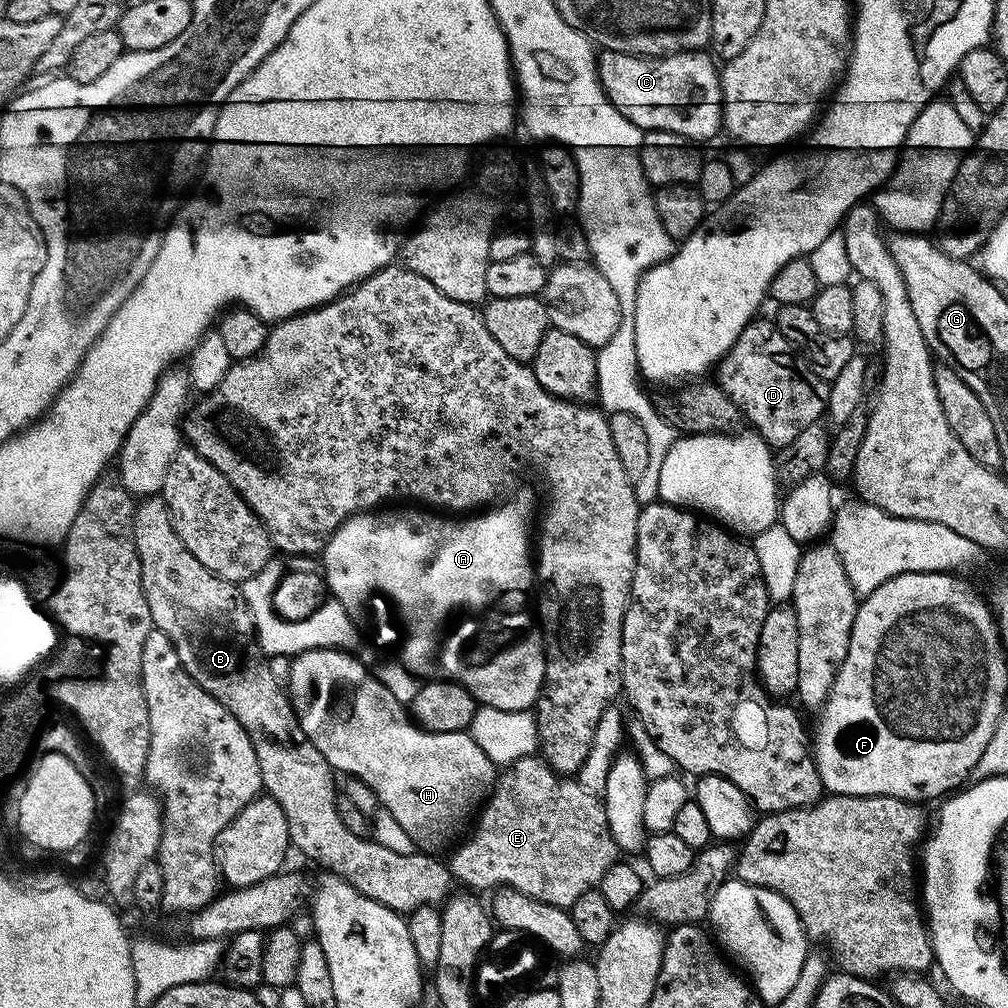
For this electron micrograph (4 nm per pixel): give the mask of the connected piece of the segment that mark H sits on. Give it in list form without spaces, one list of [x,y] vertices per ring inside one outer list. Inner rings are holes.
[[[316,648],[297,655],[291,661],[293,664],[292,669],[288,672],[288,680],[286,676],[286,691],[291,699],[292,708],[296,711],[298,722],[302,726],[306,738],[310,738],[310,742],[314,742],[314,746],[318,746],[318,750],[332,769],[337,773],[345,772],[345,777],[356,777],[366,786],[370,786],[370,789],[377,795],[379,807],[390,810],[390,814],[394,814],[395,820],[402,825],[402,830],[406,830],[406,834],[410,834],[417,849],[440,850],[436,848],[442,847],[463,826],[464,819],[468,815],[471,817],[488,799],[488,794],[491,792],[493,784],[496,783],[497,765],[492,764],[490,758],[486,758],[486,754],[482,754],[482,746],[478,746],[478,742],[474,742],[474,738],[467,731],[425,732],[406,711],[405,705],[400,704],[398,698],[394,698],[394,694],[390,694],[390,690],[386,690],[384,683],[370,671],[370,668],[367,668],[362,661],[355,660],[352,655],[351,651],[339,648]]]

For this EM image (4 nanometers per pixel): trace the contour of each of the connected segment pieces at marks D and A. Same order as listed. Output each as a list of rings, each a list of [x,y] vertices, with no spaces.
[[[757,318],[750,321],[746,330],[738,334],[738,342],[730,346],[728,353],[716,365],[714,380],[730,398],[730,402],[738,406],[741,417],[747,423],[749,420],[753,424],[749,425],[756,435],[761,436],[773,450],[794,442],[794,438],[798,438],[798,434],[802,434],[806,426],[817,423],[825,415],[828,406],[829,381],[818,378],[818,374],[810,370],[803,356],[796,351],[793,344],[786,342],[786,338],[782,338],[782,330],[778,330],[778,326],[771,319]]]
[[[524,496],[518,497],[517,500],[507,500],[479,514],[468,514],[463,518],[449,518],[447,515],[437,514],[432,510],[358,512],[345,524],[340,525],[340,529],[325,544],[322,553],[322,559],[324,559],[322,575],[328,581],[329,593],[347,610],[353,621],[369,620],[370,623],[376,624],[376,640],[380,644],[400,644],[401,657],[399,656],[399,659],[409,672],[421,674],[420,672],[432,672],[437,668],[440,671],[437,673],[461,684],[481,705],[498,710],[528,710],[540,697],[540,688],[544,684],[544,638],[537,617],[533,615],[534,540],[533,537],[532,540],[528,537],[528,523],[531,520],[533,523],[534,512],[532,516],[532,504]]]

